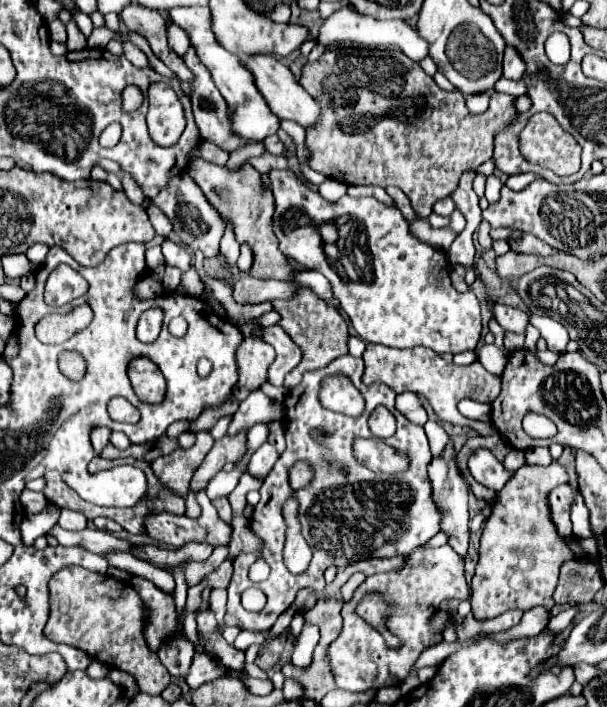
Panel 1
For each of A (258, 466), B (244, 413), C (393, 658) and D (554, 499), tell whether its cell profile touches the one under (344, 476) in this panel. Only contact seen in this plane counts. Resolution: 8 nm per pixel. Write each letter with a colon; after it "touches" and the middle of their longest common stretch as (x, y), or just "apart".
A: touches (272, 467)
B: touches (283, 411)
C: touches (413, 550)
D: apart

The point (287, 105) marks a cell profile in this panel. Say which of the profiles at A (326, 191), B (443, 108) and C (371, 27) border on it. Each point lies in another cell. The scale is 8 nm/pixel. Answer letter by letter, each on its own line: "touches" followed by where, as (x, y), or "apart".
A: apart
B: touches (314, 100)
C: apart

